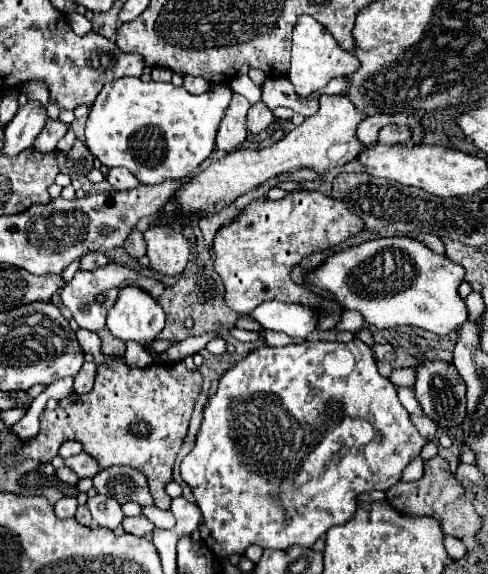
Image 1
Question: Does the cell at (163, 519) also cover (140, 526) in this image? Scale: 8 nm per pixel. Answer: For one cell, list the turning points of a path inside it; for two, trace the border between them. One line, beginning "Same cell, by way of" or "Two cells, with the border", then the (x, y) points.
Two cells, with the border (143, 514), (148, 519), (150, 519), (150, 521), (155, 525), (156, 529)

